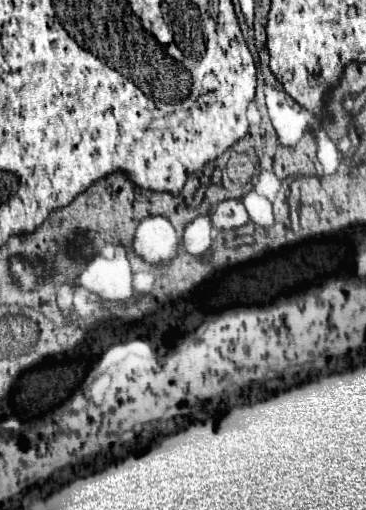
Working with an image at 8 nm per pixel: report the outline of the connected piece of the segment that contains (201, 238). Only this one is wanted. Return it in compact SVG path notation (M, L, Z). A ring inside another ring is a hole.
M201 214L197 216L183 234L183 244L187 248L189 254L193 256L203 256L209 246L211 246L211 238L213 238L213 224L211 224L211 214Z

